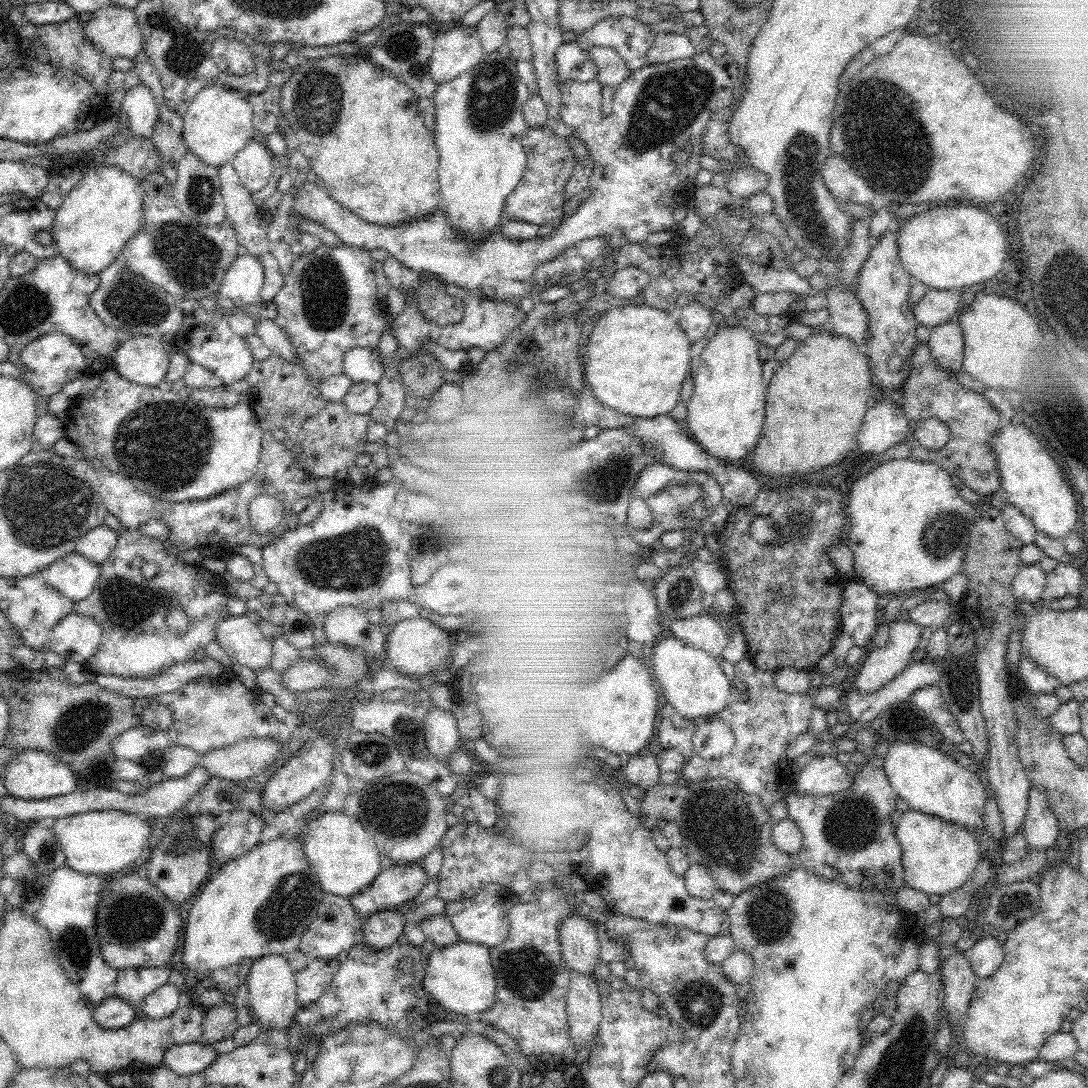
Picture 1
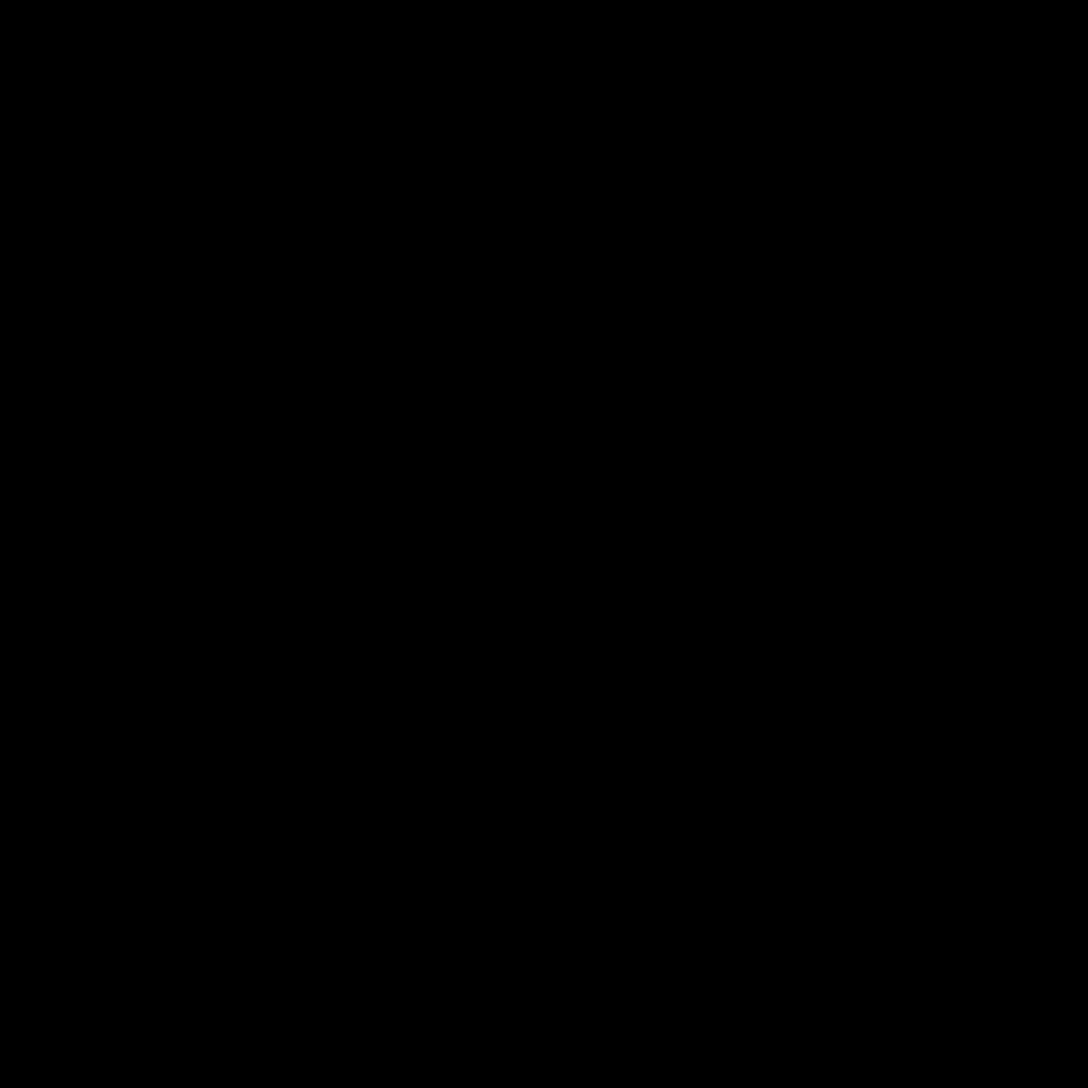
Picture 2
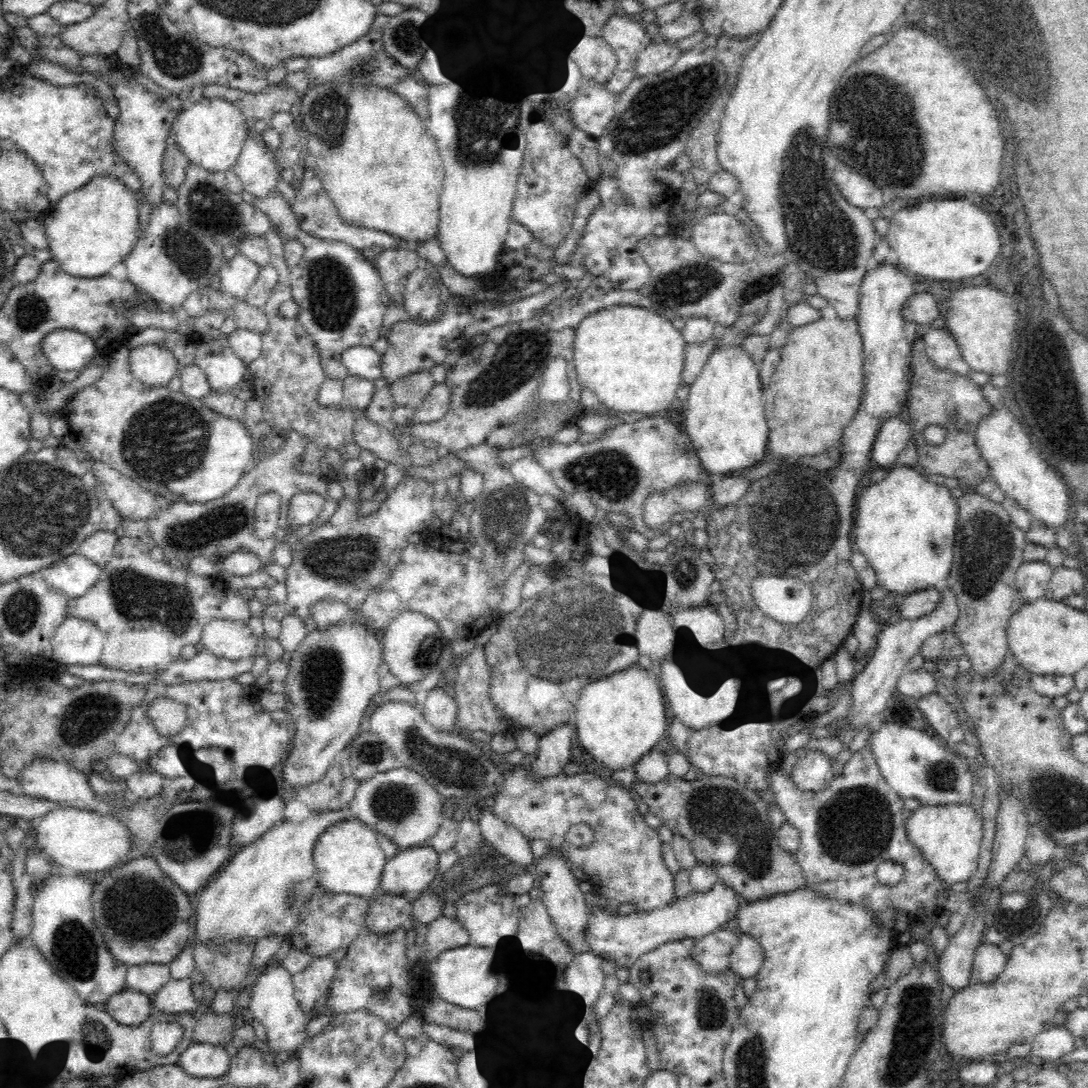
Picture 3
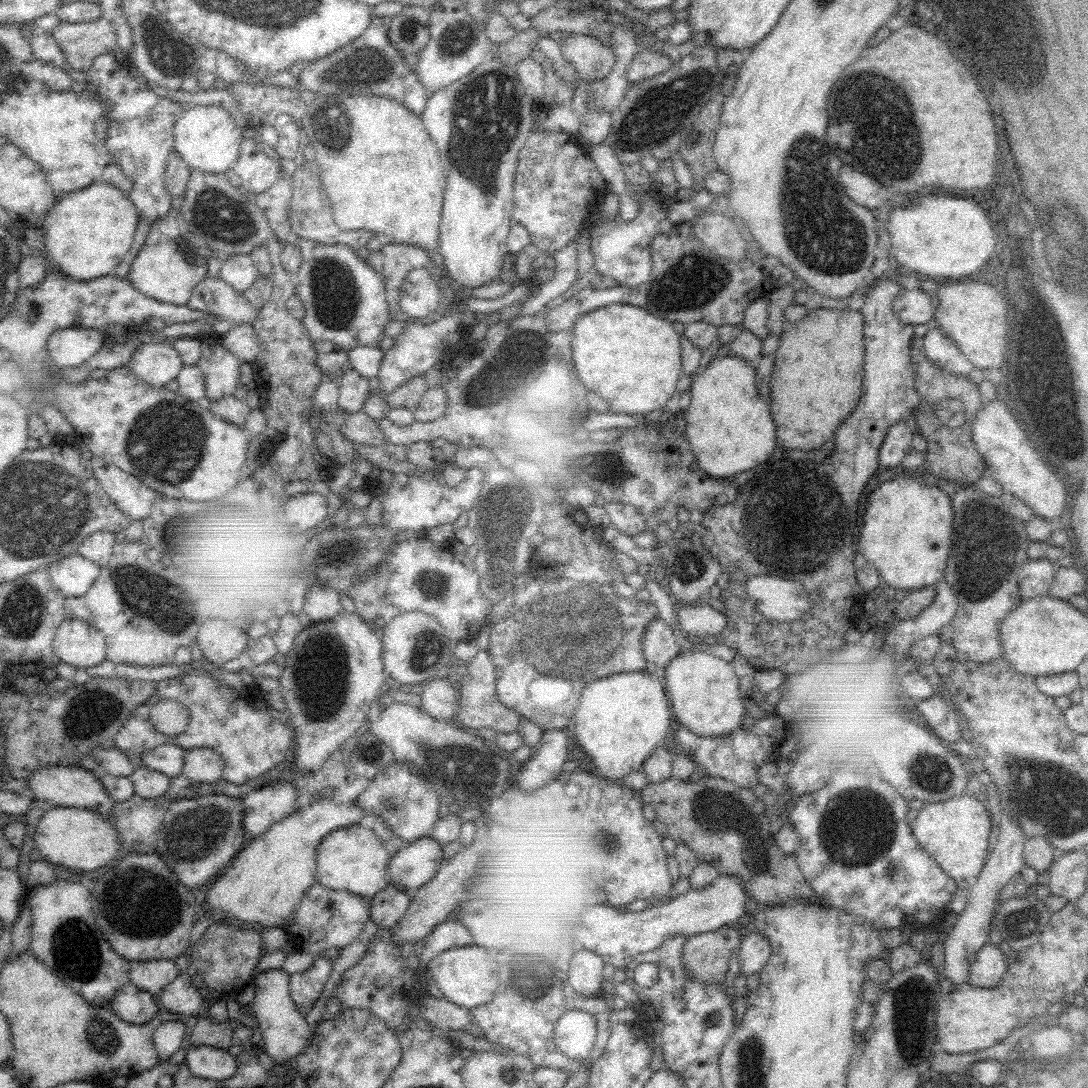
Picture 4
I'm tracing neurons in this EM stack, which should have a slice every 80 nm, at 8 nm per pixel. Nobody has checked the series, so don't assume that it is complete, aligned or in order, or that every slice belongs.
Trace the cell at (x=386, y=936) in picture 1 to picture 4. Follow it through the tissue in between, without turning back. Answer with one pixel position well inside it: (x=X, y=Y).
(x=388, y=907)

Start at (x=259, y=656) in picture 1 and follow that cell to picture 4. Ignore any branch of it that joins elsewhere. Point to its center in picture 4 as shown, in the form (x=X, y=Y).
(x=220, y=640)

